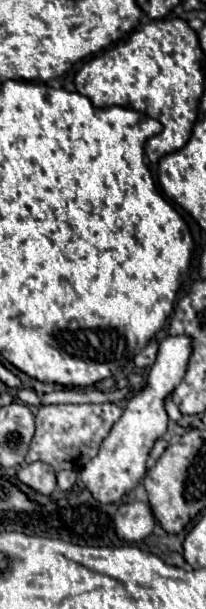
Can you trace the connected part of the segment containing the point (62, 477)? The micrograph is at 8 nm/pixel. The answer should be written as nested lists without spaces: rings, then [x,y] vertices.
[[[62,470],[62,472],[58,474],[58,488],[60,488],[62,492],[70,490],[72,484],[76,482],[76,478],[78,478],[78,472],[74,472],[74,470]]]

